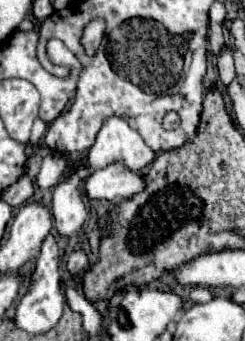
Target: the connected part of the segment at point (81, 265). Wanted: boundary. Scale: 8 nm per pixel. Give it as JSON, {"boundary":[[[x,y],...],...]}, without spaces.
{"boundary":[[[76,250],[76,252],[70,254],[66,266],[68,266],[68,272],[70,272],[72,276],[76,276],[76,274],[80,274],[80,272],[88,266],[88,258],[86,258],[86,254],[84,254],[82,250]]]}

